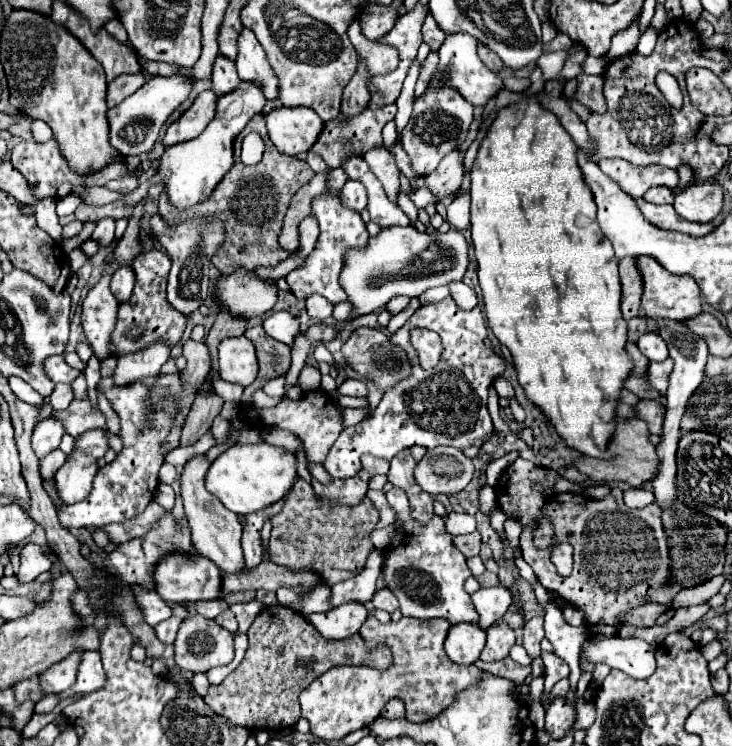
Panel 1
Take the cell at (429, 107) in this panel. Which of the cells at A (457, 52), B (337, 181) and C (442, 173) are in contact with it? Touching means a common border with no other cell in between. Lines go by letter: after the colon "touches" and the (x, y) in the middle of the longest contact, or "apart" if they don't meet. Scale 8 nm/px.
A: touches (459, 94)
B: apart
C: touches (441, 160)

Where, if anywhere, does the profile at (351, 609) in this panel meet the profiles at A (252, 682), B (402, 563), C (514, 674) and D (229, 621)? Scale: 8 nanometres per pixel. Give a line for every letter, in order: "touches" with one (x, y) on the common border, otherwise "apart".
A: touches (323, 636)
B: apart
C: apart
D: apart

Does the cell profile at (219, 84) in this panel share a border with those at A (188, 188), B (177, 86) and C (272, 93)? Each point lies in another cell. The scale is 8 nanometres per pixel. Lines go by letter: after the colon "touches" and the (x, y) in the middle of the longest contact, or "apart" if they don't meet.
A: touches (230, 92)
B: apart
C: touches (237, 71)

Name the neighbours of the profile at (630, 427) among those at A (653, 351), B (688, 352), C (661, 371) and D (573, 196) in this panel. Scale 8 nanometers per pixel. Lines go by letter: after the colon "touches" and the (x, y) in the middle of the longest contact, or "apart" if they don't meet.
A: apart
B: touches (658, 465)
C: apart
D: touches (608, 446)

